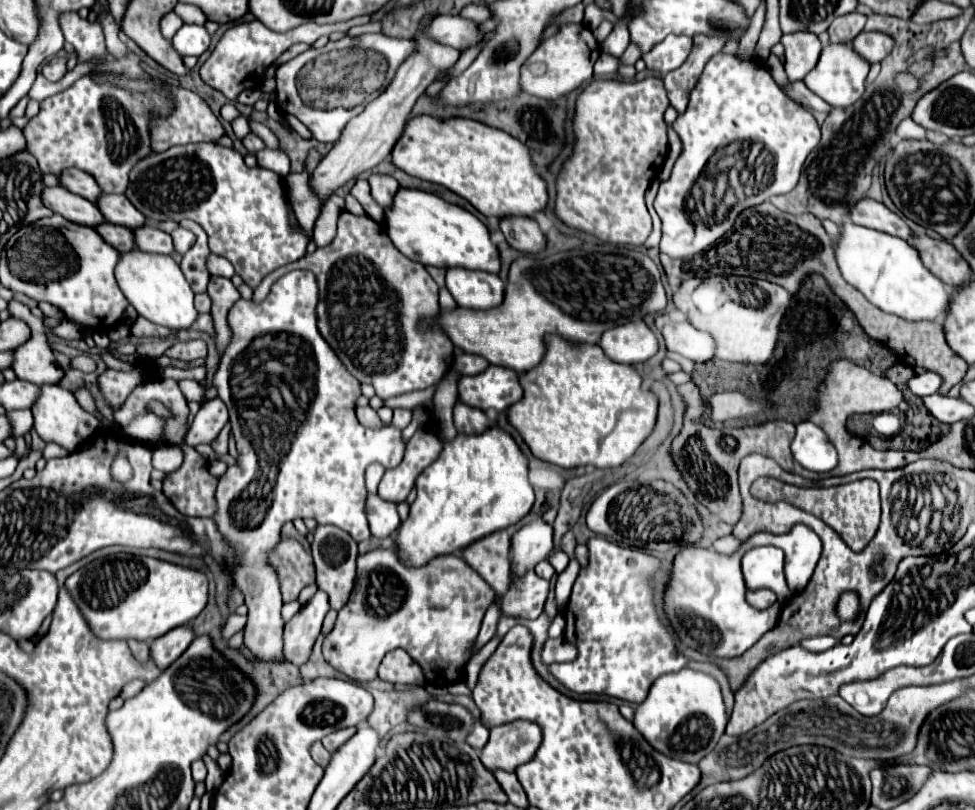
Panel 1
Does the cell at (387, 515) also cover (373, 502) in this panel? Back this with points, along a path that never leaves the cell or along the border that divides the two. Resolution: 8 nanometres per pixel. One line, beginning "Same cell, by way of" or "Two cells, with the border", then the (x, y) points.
Same cell, by way of (380, 509)

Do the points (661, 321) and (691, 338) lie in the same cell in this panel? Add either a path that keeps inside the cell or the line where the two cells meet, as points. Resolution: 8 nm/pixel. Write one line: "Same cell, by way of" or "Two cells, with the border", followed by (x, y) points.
Same cell, by way of (669, 325)

